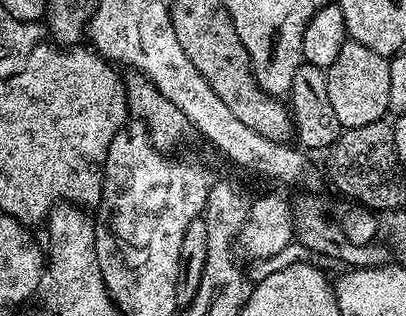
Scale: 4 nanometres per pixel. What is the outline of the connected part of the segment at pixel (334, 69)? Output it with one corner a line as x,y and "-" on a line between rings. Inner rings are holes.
357,40
344,41
342,50
338,50
338,58
327,68
326,91
330,94
330,103
334,114
338,118
341,129
357,128
358,126
370,126
370,122
378,122
389,115
390,106
390,66
389,57
382,54
374,54
367,46
362,46

